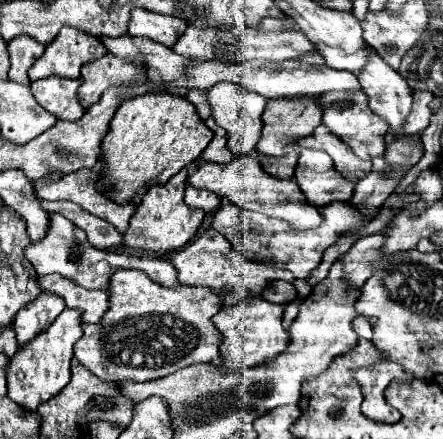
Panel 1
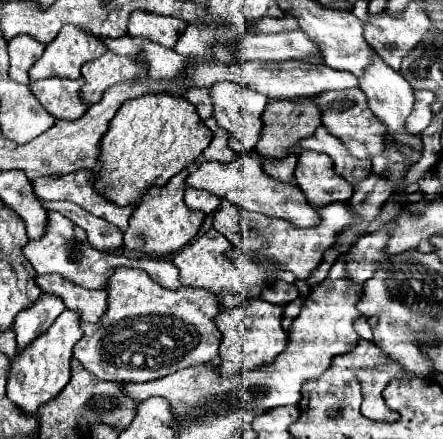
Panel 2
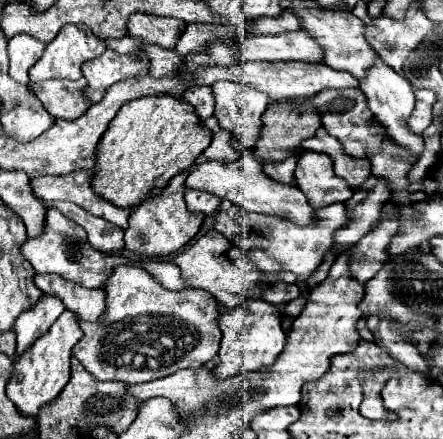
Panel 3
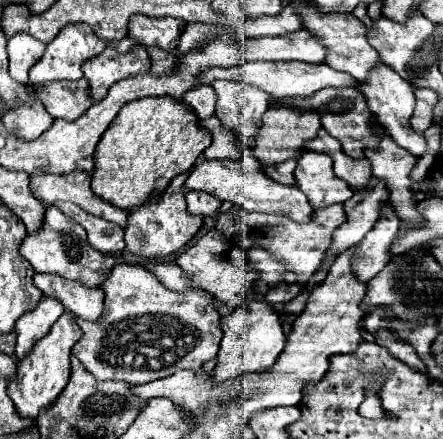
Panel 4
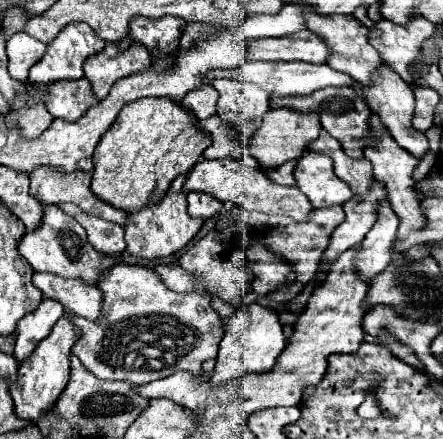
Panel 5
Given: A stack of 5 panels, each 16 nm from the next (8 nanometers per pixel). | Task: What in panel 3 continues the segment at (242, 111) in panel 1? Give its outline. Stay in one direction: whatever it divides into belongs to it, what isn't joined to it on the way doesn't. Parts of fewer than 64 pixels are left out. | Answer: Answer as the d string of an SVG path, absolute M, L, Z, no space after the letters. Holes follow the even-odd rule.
M228 80L214 82L212 90L216 94L214 114L220 126L234 132L236 148L242 152L252 150L260 130L260 118L270 98L252 86Z

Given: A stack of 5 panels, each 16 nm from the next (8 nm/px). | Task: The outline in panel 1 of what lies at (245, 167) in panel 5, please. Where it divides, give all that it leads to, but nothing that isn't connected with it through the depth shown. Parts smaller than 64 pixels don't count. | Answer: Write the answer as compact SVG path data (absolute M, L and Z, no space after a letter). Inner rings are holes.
M246 154L238 156L230 164L218 164L218 162L202 162L192 176L188 176L188 184L194 188L204 188L208 192L216 192L220 198L228 198L230 202L238 204L244 210L262 212L272 218L286 220L294 228L316 228L320 224L320 214L314 206L308 204L304 194L300 192L298 184L294 180L276 180L268 176L262 170L262 164L258 158Z

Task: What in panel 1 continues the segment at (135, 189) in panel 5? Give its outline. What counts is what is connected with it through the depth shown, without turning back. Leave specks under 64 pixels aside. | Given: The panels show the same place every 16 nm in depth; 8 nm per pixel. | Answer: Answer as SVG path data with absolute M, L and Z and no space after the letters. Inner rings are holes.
M156 92L156 96L138 96L136 100L126 100L120 106L120 112L112 118L110 130L102 140L100 154L100 186L106 188L106 194L116 204L134 204L140 190L146 190L154 184L166 184L174 174L182 168L190 166L202 150L210 144L212 130L206 128L204 120L198 116L194 104L190 104L184 96L172 96L168 92Z

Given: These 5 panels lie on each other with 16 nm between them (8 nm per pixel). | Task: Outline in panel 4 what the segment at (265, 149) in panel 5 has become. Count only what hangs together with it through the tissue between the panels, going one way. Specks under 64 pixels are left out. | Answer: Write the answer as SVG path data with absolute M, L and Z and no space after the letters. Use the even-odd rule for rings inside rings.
M270 106L270 110L262 116L262 126L256 134L250 154L256 156L262 166L282 164L284 160L302 156L304 144L308 140L314 140L318 136L318 130L320 130L320 116L316 116L314 112L300 112L300 110L292 110L288 106L276 106L276 108Z

